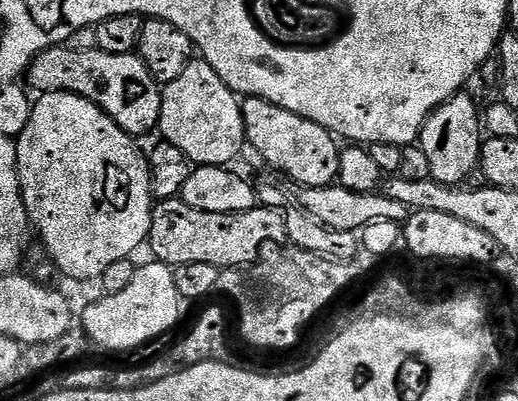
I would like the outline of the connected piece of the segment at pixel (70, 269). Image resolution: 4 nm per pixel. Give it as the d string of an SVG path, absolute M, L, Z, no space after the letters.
M54 92L53 94L40 94L32 103L32 115L26 124L26 128L20 133L16 143L16 171L20 177L20 191L24 207L28 213L29 223L40 233L40 238L44 241L44 246L48 249L48 254L52 257L52 262L68 278L73 278L76 282L88 282L99 280L102 272L110 268L110 264L123 258L132 258L135 250L142 247L148 240L148 229L152 223L152 207L154 199L152 196L152 185L150 184L150 172L148 171L148 160L145 151L136 147L137 139L131 134L127 134L122 127L113 120L102 108L98 108L90 100L70 92Z

